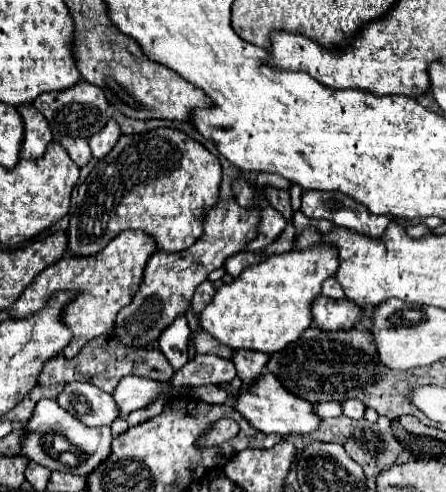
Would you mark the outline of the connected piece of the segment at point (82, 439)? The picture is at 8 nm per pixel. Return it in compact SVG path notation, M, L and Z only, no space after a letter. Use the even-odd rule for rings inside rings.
M42 398L42 400L38 400L38 404L36 404L32 416L30 416L30 420L24 424L24 442L20 444L20 456L26 456L28 460L34 460L34 462L46 466L48 470L64 470L64 472L74 472L74 474L86 476L100 462L104 462L110 456L110 442L112 442L112 434L110 434L110 428L108 426L100 426L100 428L84 426L76 416L72 416L64 408L60 408L56 404L56 400ZM54 434L64 436L80 454L88 456L88 462L80 462L76 468L70 468L70 466L58 462L56 458L52 458L48 454L48 444L50 444L50 440L52 440Z

